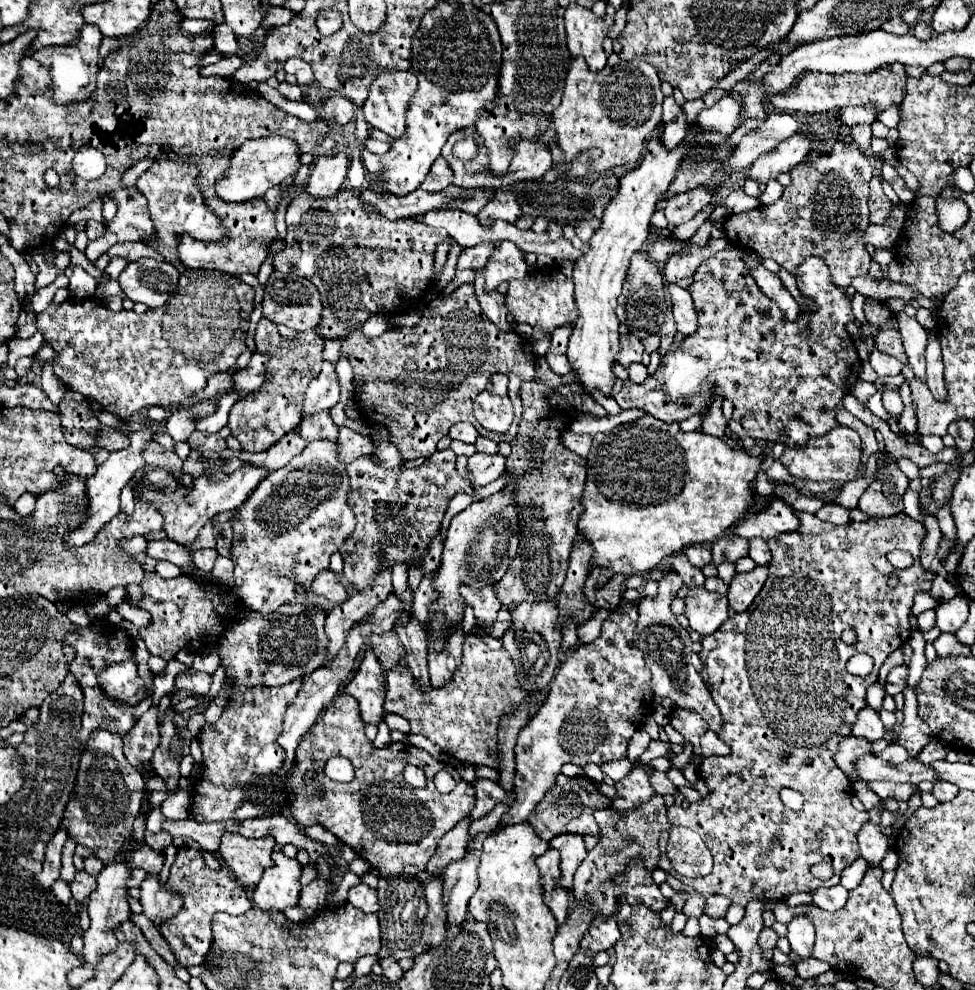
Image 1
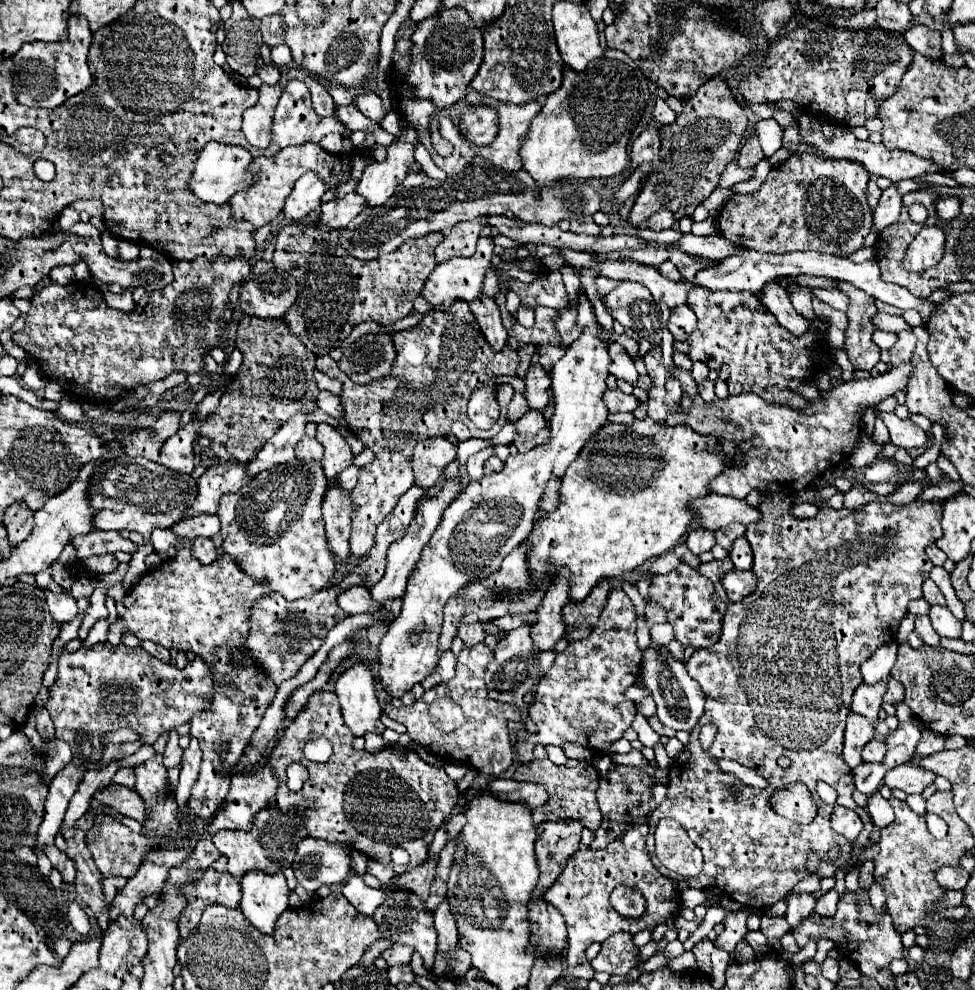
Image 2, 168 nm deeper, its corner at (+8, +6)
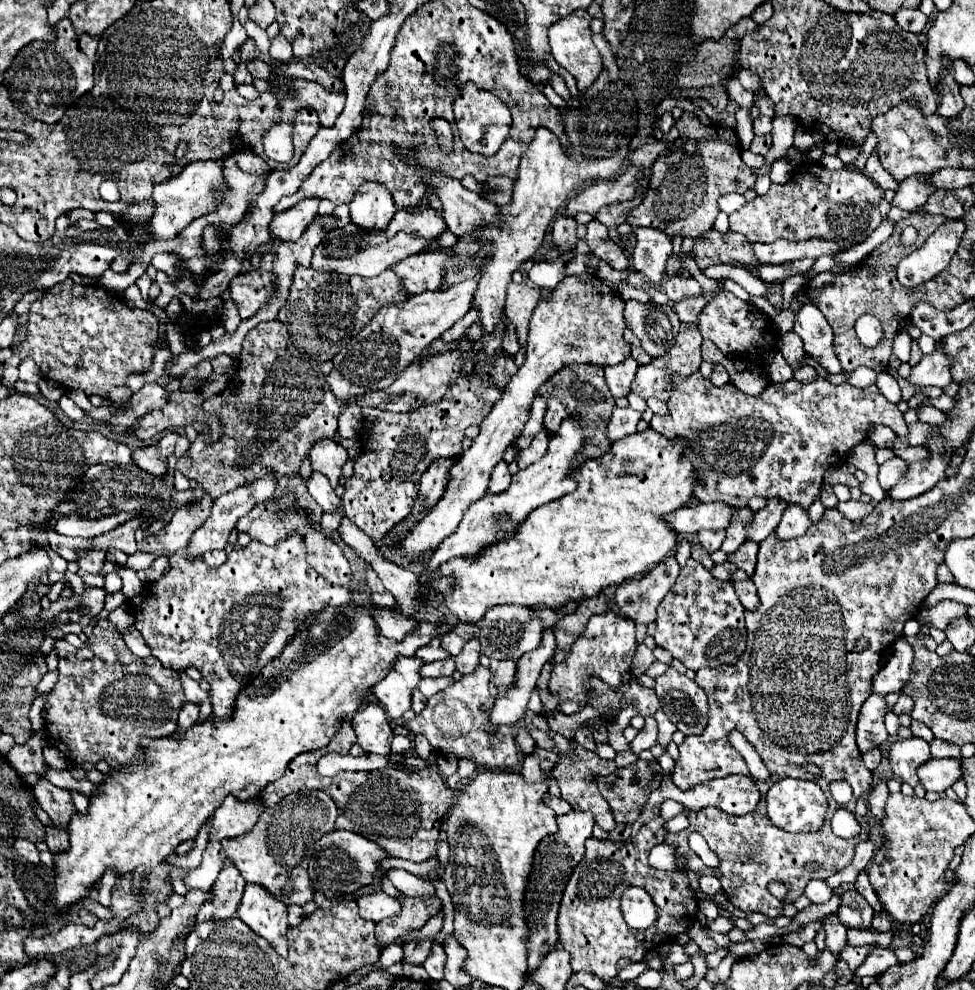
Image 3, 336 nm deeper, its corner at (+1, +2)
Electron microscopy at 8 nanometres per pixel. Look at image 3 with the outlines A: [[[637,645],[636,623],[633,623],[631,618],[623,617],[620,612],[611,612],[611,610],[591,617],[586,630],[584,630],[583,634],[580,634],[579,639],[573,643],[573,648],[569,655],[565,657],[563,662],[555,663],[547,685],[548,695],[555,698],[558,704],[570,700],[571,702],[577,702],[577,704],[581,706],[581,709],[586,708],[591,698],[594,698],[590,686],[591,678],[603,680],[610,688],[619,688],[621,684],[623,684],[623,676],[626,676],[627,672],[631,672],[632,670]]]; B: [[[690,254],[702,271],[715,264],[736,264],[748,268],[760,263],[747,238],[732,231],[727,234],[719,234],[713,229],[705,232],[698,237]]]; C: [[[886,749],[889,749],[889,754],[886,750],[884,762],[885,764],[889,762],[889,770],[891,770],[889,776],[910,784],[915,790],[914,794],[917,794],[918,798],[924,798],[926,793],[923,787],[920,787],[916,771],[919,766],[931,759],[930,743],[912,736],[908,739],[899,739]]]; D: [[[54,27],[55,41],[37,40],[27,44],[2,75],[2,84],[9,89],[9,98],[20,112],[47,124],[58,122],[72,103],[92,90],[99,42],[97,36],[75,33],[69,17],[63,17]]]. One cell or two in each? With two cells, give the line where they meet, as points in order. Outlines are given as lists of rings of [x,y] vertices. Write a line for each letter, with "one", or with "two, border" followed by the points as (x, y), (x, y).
A: one
B: one
C: one
D: one

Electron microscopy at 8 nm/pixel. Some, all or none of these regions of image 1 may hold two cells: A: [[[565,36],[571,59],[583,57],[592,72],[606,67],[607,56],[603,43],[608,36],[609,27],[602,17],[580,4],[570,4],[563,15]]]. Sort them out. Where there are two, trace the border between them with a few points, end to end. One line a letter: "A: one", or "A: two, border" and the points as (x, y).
A: one

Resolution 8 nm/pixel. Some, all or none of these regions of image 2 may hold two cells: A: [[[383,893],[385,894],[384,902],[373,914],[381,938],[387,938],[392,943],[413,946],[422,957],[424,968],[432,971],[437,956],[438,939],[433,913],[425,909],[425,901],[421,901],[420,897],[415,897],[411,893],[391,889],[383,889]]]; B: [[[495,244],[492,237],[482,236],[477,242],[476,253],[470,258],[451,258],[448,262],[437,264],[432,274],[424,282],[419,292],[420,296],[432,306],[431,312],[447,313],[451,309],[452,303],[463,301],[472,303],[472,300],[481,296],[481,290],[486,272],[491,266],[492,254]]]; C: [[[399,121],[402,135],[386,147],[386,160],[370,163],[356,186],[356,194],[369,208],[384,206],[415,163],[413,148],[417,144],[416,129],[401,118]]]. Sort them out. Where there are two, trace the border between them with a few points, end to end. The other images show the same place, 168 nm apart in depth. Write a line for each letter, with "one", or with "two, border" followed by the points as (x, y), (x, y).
A: one
B: one
C: one

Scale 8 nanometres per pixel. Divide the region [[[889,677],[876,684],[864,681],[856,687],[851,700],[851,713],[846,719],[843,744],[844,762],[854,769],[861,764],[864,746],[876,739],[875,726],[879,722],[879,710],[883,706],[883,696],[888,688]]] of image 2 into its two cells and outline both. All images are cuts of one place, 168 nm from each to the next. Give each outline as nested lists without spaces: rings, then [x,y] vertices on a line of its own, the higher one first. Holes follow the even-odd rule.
[[[889,677],[876,684],[866,684],[864,681],[856,687],[851,700],[851,713],[867,718],[876,725],[879,722],[879,710],[883,706],[883,696],[888,688]]]
[[[850,713],[846,719],[845,739],[843,744],[844,762],[854,769],[861,764],[861,752],[864,746],[876,739],[875,726],[864,716]]]

